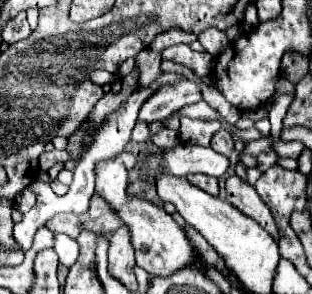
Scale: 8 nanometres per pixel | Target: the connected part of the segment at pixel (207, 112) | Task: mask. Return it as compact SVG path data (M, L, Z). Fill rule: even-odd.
M201 100L200 102L186 106L177 112L173 113L173 117L187 116L193 119L204 119L204 120L218 120L222 124L227 122L219 115L217 111L211 108L206 101Z

